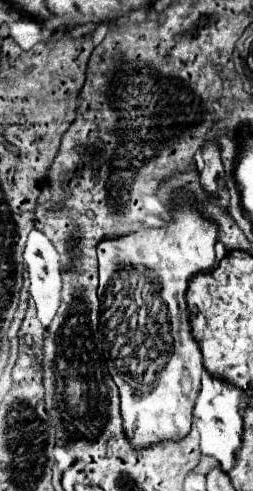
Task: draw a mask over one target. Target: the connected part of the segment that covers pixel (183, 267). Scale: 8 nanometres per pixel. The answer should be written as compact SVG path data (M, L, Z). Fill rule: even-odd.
M180 194L178 208L172 210L174 220L166 228L146 228L118 240L102 240L98 244L100 262L100 336L104 340L104 356L108 372L120 392L120 414L124 420L124 434L132 448L142 450L158 442L180 440L192 428L192 410L200 392L202 356L192 338L186 308L188 282L202 272L216 266L214 244L218 226L200 216L188 194Z

